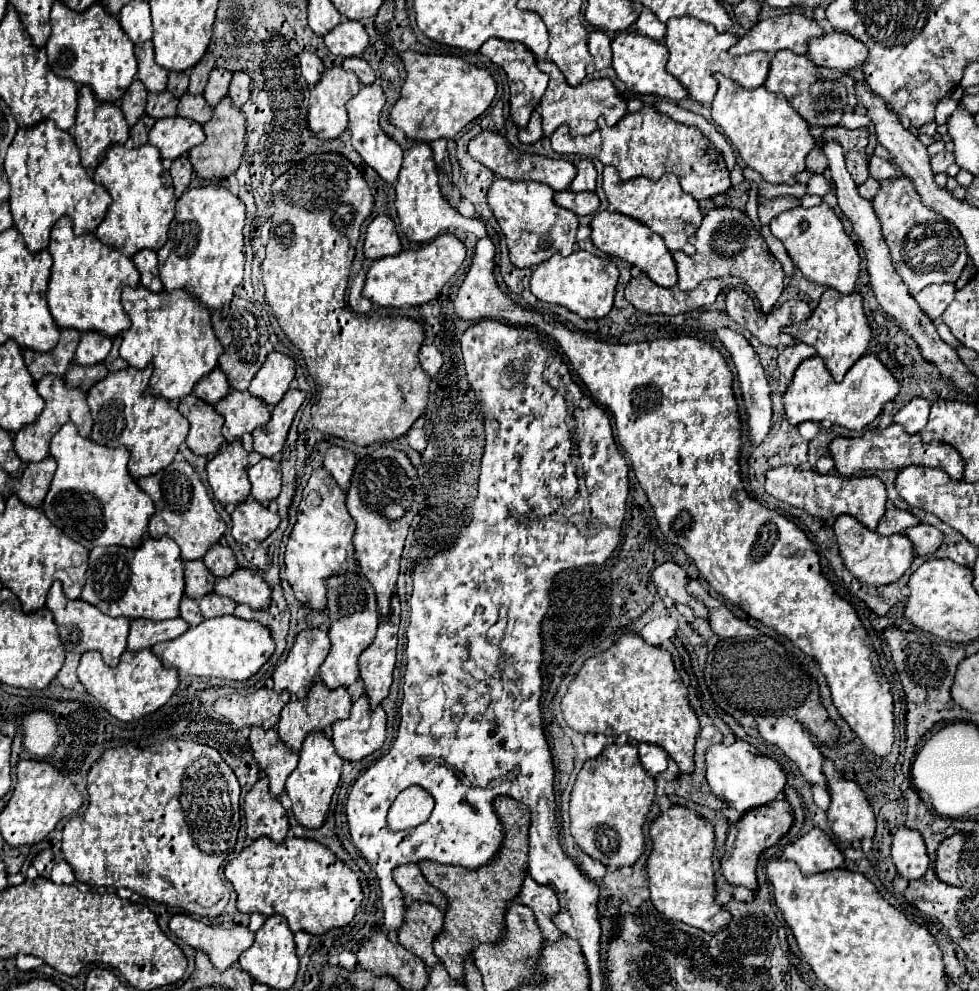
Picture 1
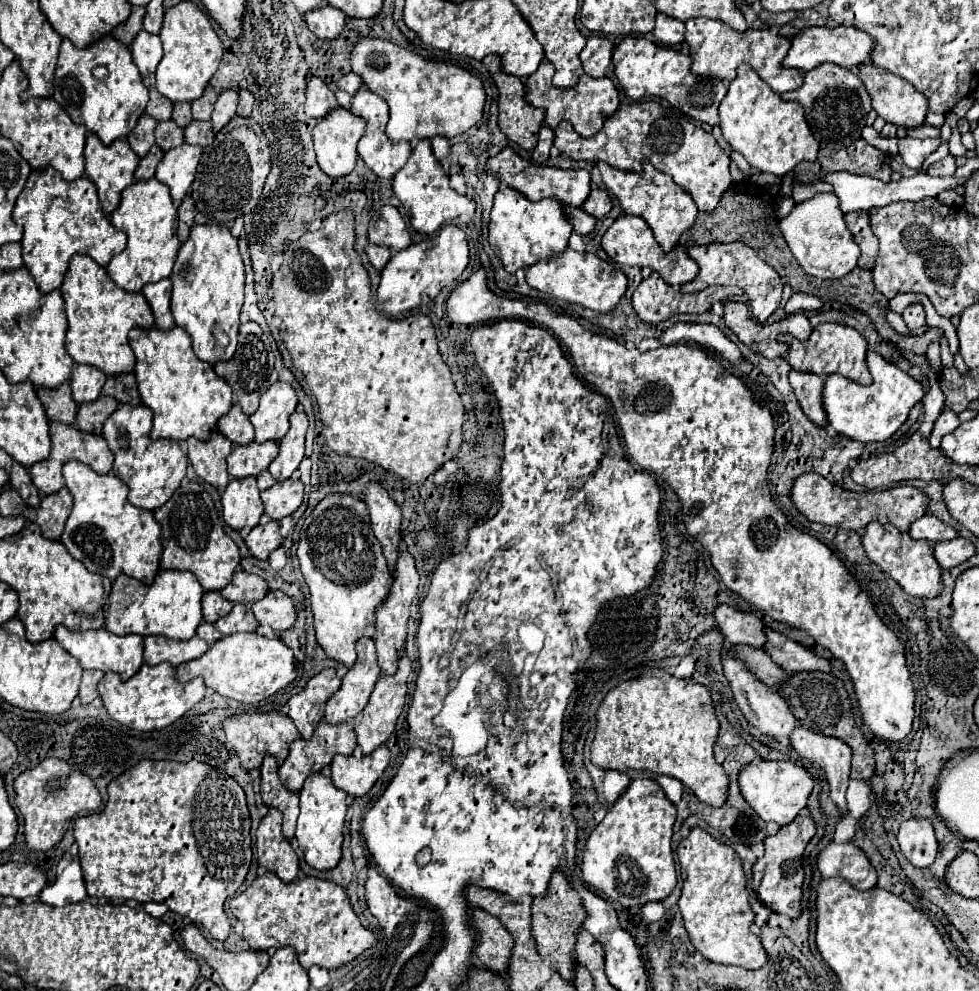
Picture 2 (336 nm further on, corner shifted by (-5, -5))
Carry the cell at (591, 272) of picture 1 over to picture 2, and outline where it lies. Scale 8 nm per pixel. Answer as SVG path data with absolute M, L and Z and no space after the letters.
M566 247L556 257L538 261L532 267L528 267L526 283L532 289L538 289L542 293L548 293L552 297L558 297L558 299L564 299L564 301L570 301L582 307L588 307L598 313L612 311L622 299L622 295L626 293L626 275L616 265L600 259L594 253L578 253L578 251L572 251L570 247Z

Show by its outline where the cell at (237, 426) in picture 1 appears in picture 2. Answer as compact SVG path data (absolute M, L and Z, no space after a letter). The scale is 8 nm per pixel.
M266 441L250 445L234 445L230 457L228 457L228 473L232 479L244 479L244 477L258 477L262 471L268 469L268 465L278 455L278 443Z

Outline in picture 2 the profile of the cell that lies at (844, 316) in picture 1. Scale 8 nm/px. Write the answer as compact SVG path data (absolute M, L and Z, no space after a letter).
M820 323L812 335L808 337L808 341L798 341L796 337L790 335L778 335L780 343L786 343L790 347L790 355L788 355L788 363L792 365L792 369L802 371L802 373L816 373L816 375L832 375L832 373L840 373L846 379L852 379L860 385L870 385L872 383L872 375L866 367L866 351L868 351L868 343L866 339L852 327L846 325L838 325L838 323Z

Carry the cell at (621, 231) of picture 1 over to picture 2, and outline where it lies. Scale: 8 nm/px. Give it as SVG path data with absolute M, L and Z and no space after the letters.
M624 215L618 217L612 227L604 233L602 237L602 249L608 253L608 257L618 263L618 265L638 265L638 267L650 267L652 271L660 273L660 277L672 285L672 287L680 287L688 281L692 281L698 275L698 263L694 263L686 249L682 245L676 245L676 249L672 249L670 253L664 253L660 249L660 245L656 243L652 229L646 225L644 219L636 217L636 215Z

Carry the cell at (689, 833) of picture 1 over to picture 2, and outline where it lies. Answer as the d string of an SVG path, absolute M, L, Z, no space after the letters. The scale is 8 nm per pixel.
M694 827L678 847L678 861L684 881L678 907L694 947L714 963L762 969L768 963L768 953L750 931L756 915L748 905L746 875L736 851L710 837L704 829Z

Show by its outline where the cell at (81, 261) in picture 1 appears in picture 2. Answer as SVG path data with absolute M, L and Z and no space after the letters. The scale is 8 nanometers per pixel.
M74 255L70 269L60 287L62 299L66 303L68 333L66 333L66 351L80 365L98 367L106 377L120 373L130 373L136 365L136 357L128 345L128 331L134 327L152 329L154 315L150 305L144 301L142 293L128 293L118 289L106 269L96 261L90 261L86 255Z

